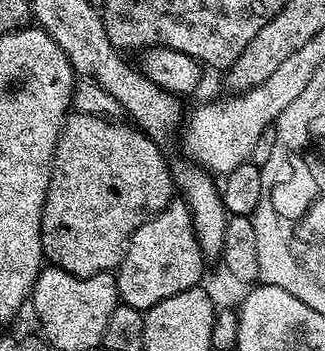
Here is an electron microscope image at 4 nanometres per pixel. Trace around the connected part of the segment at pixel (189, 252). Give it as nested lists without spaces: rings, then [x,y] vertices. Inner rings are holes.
[[[172,200],[164,210],[143,222],[127,245],[127,251],[117,267],[119,297],[122,305],[132,306],[141,311],[177,296],[189,288],[200,285],[203,278],[205,259],[197,244],[191,210],[186,201]]]

